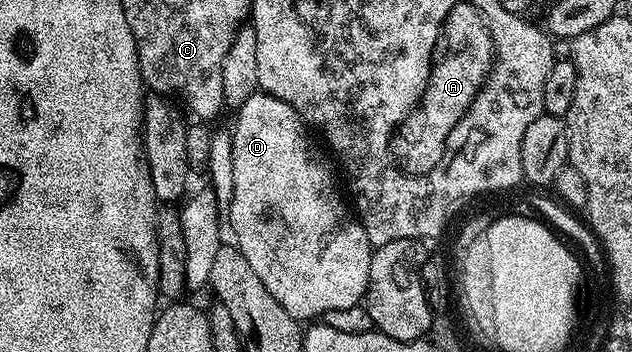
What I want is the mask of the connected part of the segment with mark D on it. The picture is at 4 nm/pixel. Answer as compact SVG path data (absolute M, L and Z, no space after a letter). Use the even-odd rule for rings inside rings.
M260 90L251 98L247 98L247 102L243 102L241 108L236 109L235 116L237 116L237 121L231 125L233 133L231 163L235 170L235 190L232 202L227 205L227 224L229 220L230 226L233 227L235 238L233 240L237 249L241 251L244 258L247 258L248 265L255 270L256 277L263 282L268 294L271 294L272 298L275 298L276 302L283 306L287 314L293 316L298 322L313 322L318 318L324 318L327 310L347 310L351 306L361 304L365 299L367 282L371 274L371 258L374 247L370 244L360 220L350 211L347 204L347 209L345 209L345 204L341 201L340 194L337 193L337 180L333 177L332 170L325 165L324 158L313 149L306 125L295 114L295 110L291 110L291 106L287 106L287 102L279 102L279 98L268 96L266 92Z

